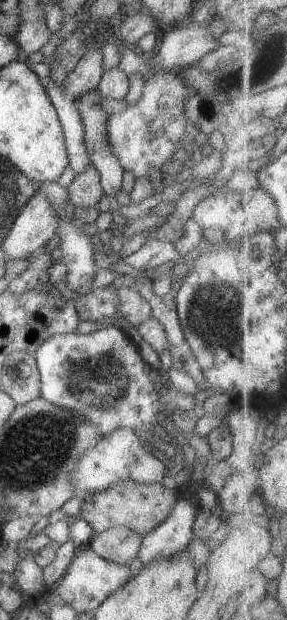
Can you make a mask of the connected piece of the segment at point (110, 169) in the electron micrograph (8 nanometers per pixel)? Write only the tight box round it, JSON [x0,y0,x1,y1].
[73,89,122,199]

